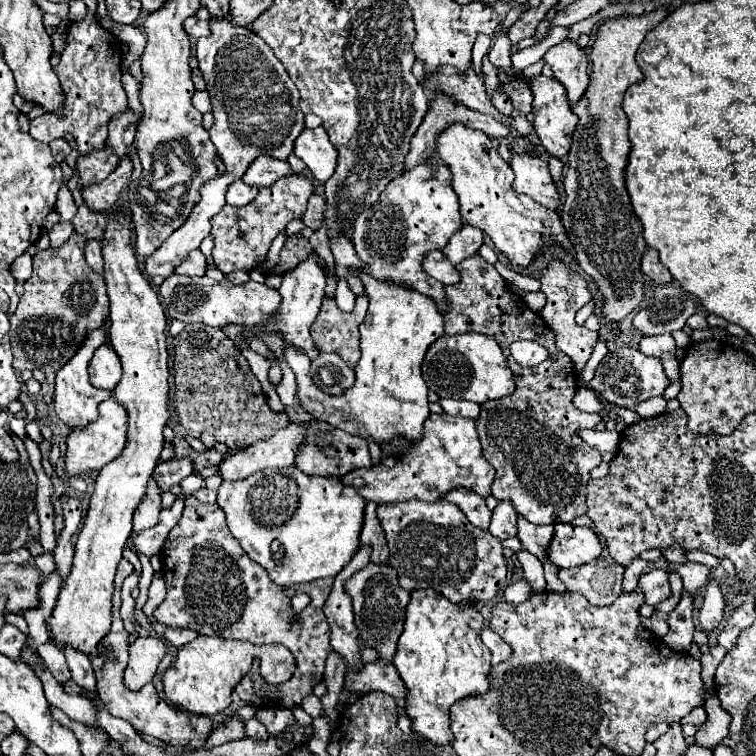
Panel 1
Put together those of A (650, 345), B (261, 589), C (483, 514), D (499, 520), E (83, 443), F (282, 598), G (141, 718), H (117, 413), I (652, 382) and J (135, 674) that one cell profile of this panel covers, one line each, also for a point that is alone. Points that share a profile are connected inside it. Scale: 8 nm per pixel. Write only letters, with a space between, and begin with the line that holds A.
A
B F
C
D
E H
G
I
J

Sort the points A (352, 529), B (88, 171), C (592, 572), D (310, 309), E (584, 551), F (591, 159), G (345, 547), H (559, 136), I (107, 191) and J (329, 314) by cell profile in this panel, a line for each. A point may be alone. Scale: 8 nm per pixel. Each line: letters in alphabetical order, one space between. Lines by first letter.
A G
B
C
D
E
F
H
I
J

